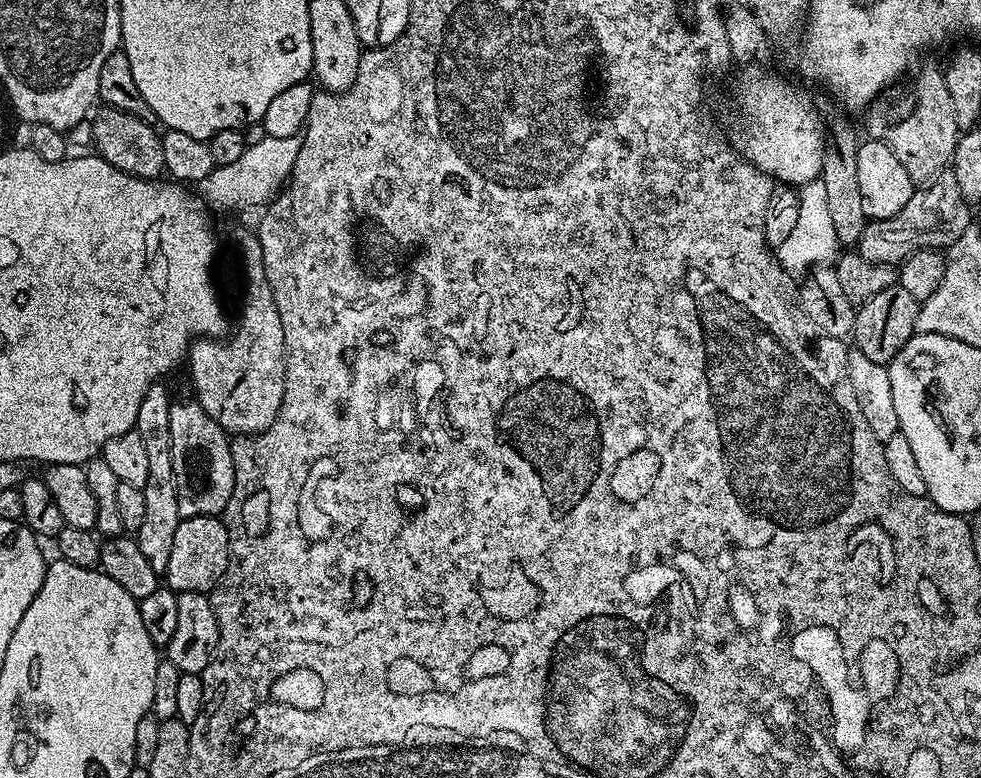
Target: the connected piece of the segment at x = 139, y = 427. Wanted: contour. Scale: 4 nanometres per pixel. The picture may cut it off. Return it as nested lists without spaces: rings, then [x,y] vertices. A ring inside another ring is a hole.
[[[157,382],[146,390],[146,398],[138,406],[138,418],[135,431],[142,434],[142,443],[150,465],[150,475],[146,478],[143,488],[146,494],[146,515],[142,526],[134,534],[138,550],[150,562],[150,567],[157,574],[166,570],[166,562],[170,562],[170,550],[174,547],[174,530],[178,530],[182,519],[178,510],[178,490],[174,486],[174,450],[170,446],[170,410],[174,397],[163,388],[163,383]]]

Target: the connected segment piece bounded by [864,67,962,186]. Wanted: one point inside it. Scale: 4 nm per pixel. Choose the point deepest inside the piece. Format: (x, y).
(919, 126)

